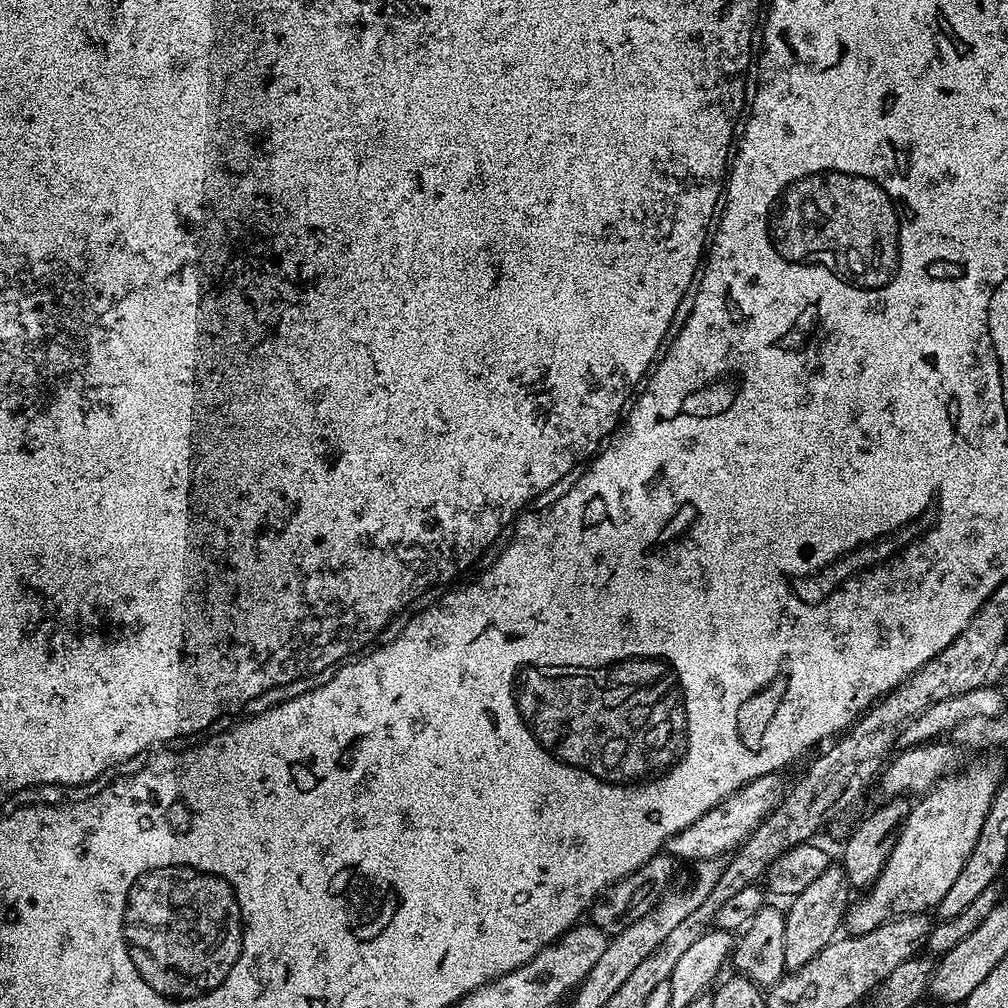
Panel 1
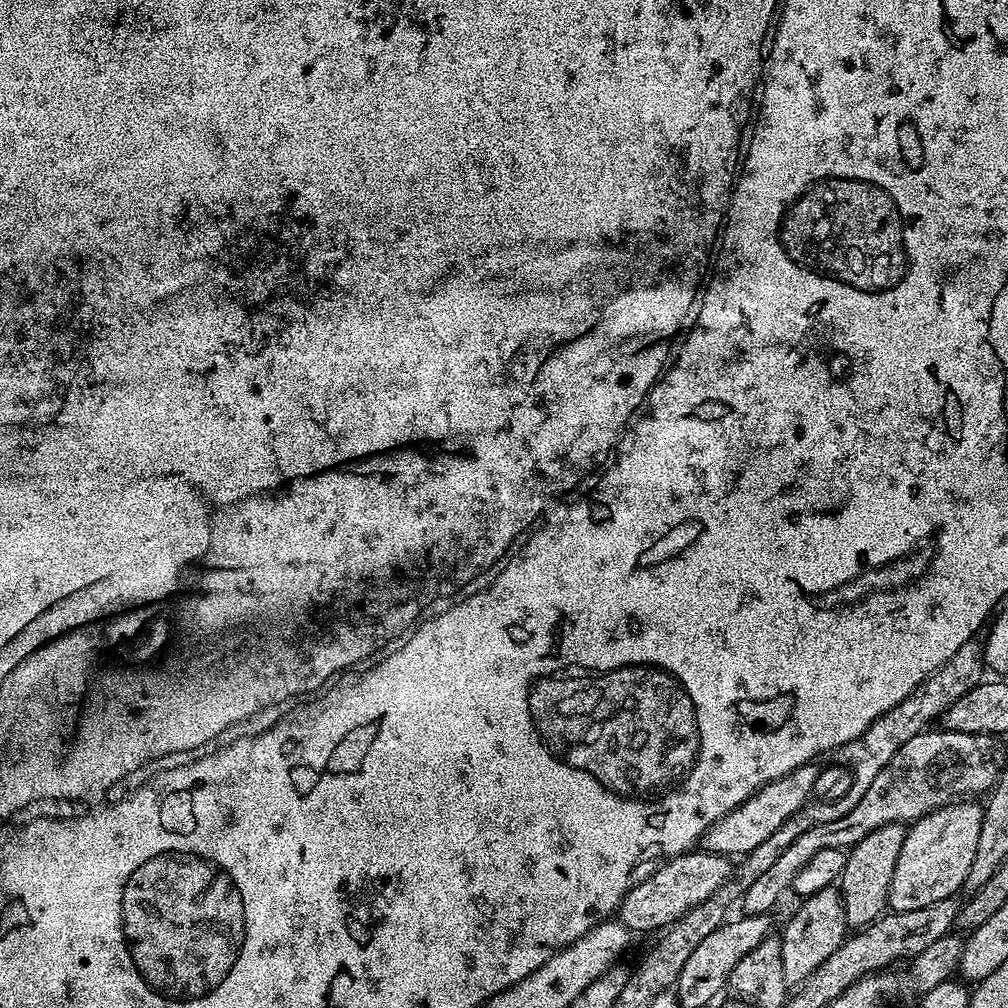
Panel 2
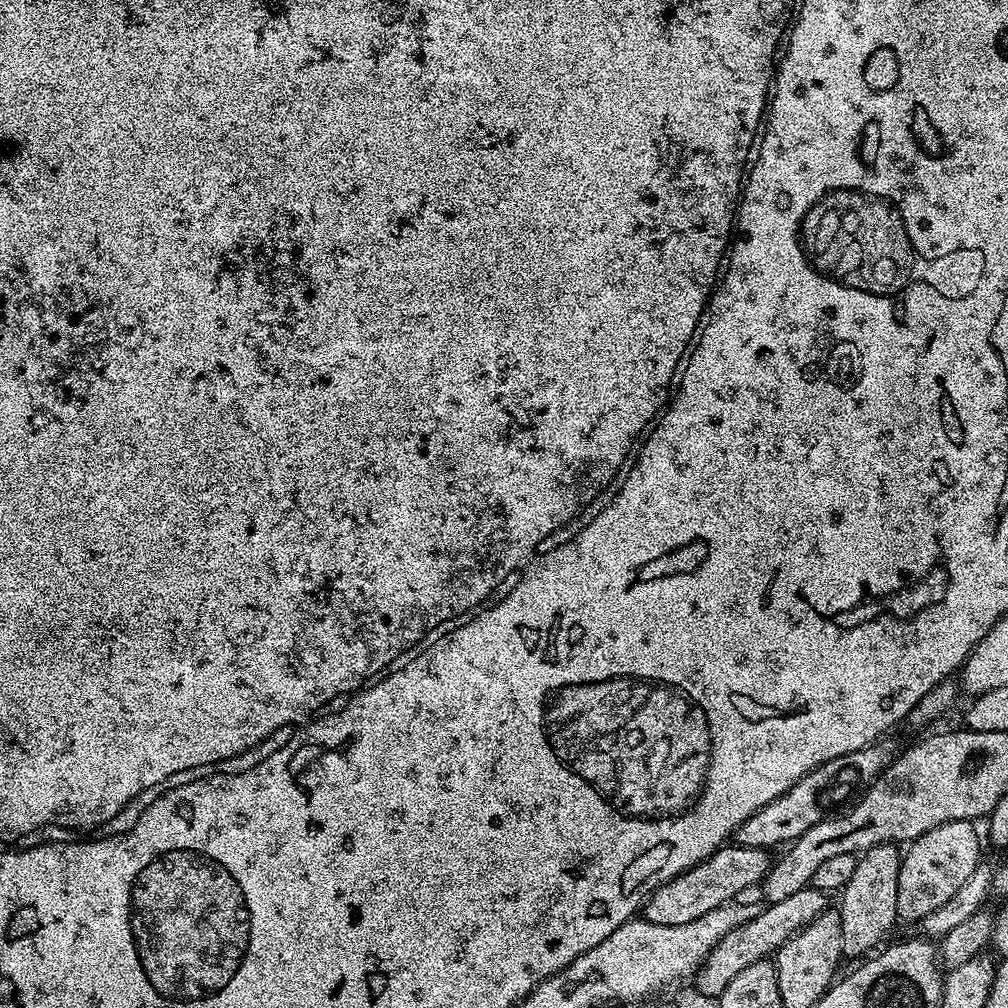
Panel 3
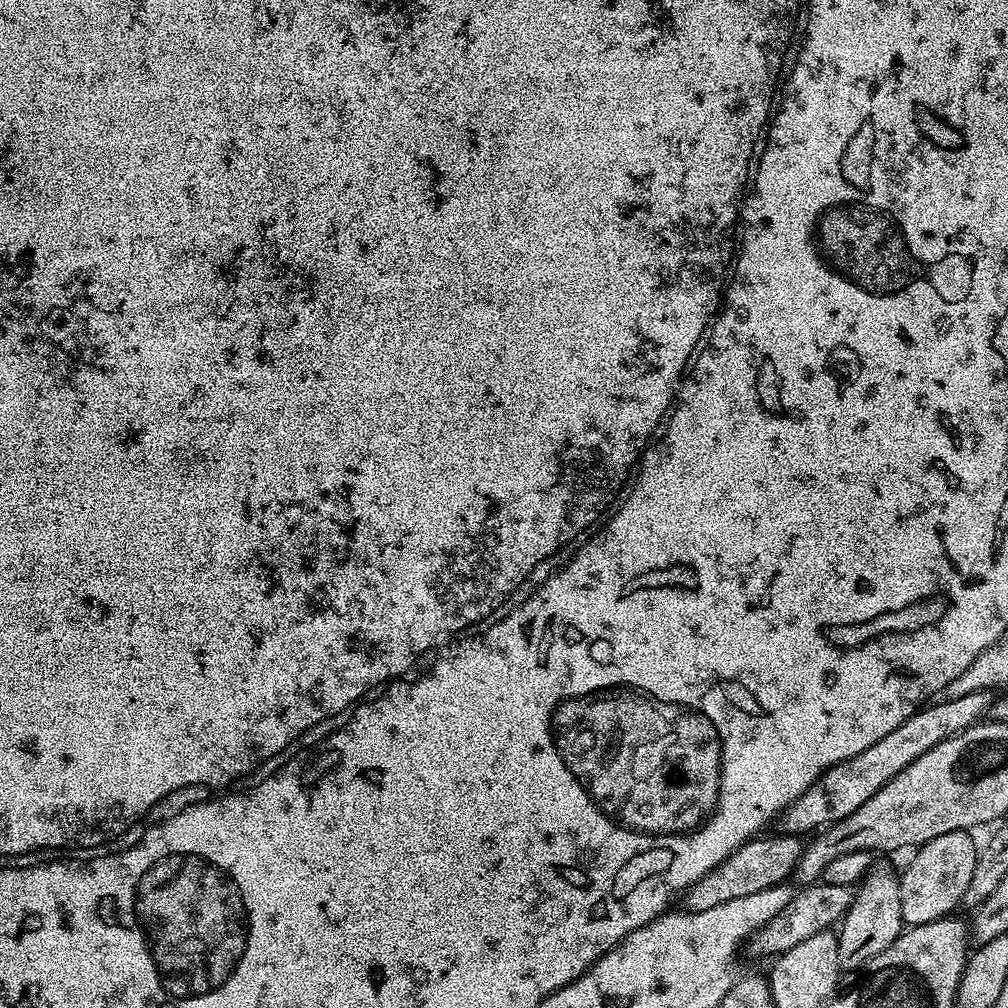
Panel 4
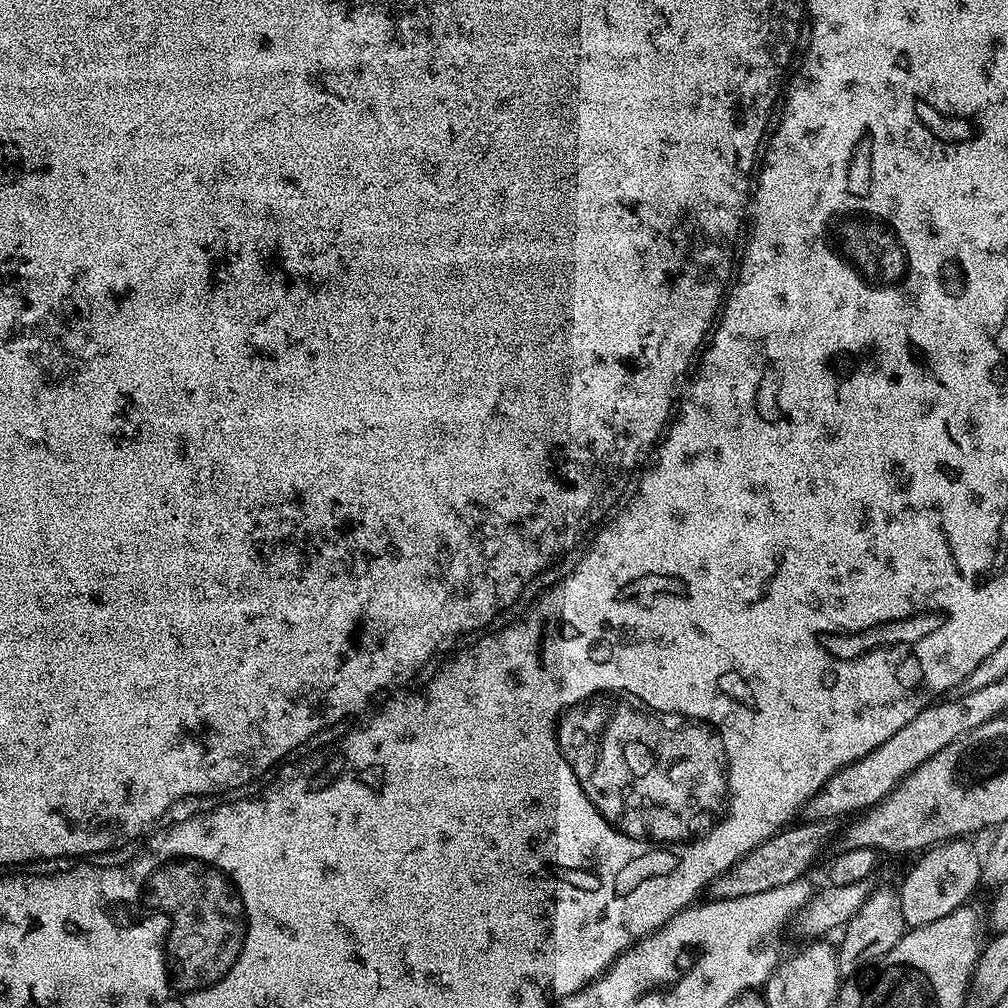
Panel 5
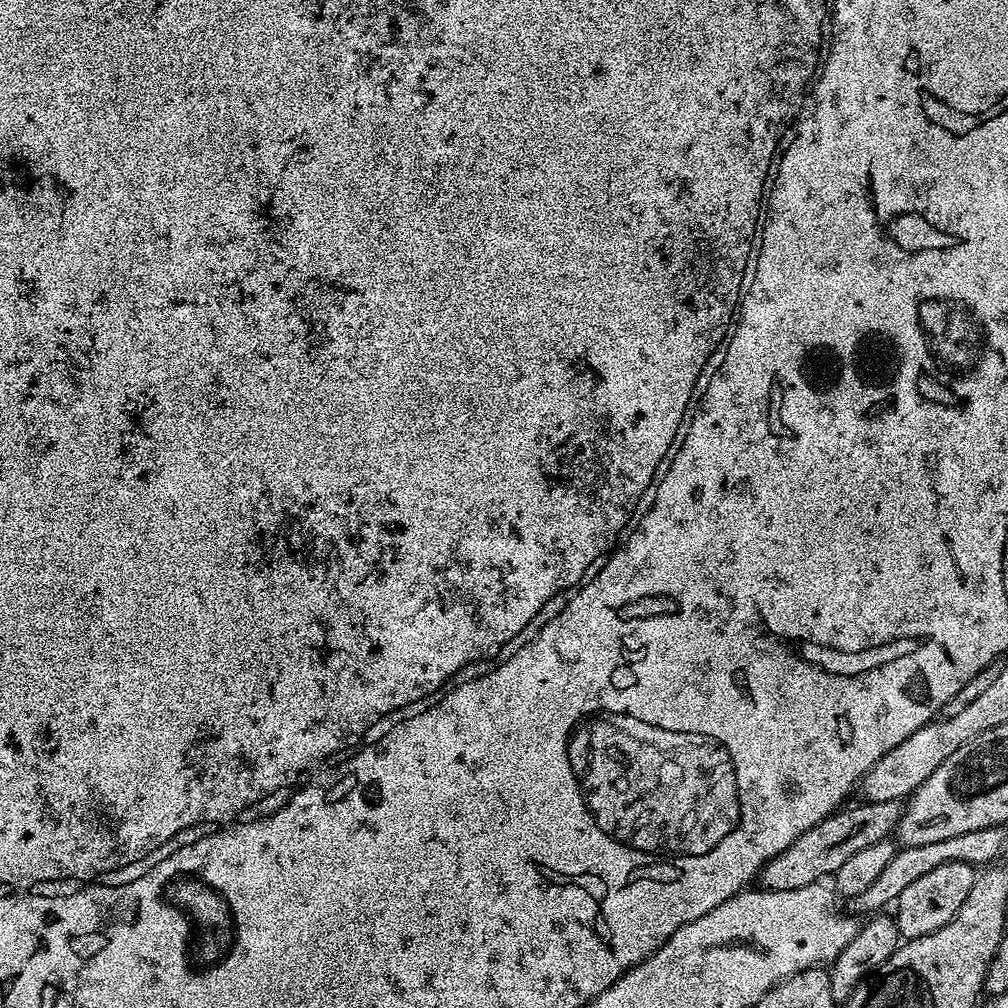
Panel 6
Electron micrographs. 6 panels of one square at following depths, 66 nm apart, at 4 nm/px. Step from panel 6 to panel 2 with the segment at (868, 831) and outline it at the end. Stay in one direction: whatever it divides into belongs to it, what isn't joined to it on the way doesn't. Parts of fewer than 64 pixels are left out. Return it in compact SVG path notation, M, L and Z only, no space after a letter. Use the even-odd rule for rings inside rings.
M693 850L664 861L641 884L636 884L626 895L618 909L619 923L625 924L633 934L656 932L669 928L673 922L706 902L732 877L734 864L729 857L713 852Z

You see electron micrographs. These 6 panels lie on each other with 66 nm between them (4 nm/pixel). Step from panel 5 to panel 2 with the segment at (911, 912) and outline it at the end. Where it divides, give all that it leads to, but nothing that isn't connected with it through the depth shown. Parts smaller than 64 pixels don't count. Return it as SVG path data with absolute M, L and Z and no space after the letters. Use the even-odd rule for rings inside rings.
M957 802L942 806L915 821L904 834L905 844L902 846L902 854L898 856L899 868L894 870L894 878L890 882L888 908L893 912L922 910L922 906L956 896L963 889L966 874L970 874L970 866L974 863L974 850L978 850L978 830L982 830L983 817L984 810L979 803Z

